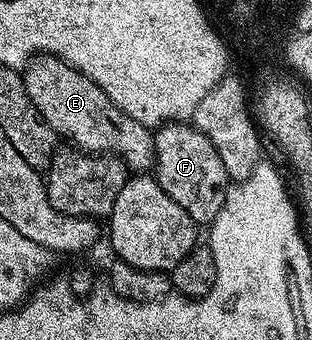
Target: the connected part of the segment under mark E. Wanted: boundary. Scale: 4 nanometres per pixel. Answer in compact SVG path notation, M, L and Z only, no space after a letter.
M39 55L26 65L22 81L28 90L28 98L32 98L32 106L40 110L44 122L48 122L55 136L64 140L68 139L65 141L68 141L75 149L86 154L116 156L134 174L142 174L155 167L154 132L145 128L140 122L136 122L136 118L128 118L128 114L124 114L124 110L120 110L116 102L108 98L108 94L104 94L99 84L89 80L82 72L76 71L66 61L58 60L55 56Z

